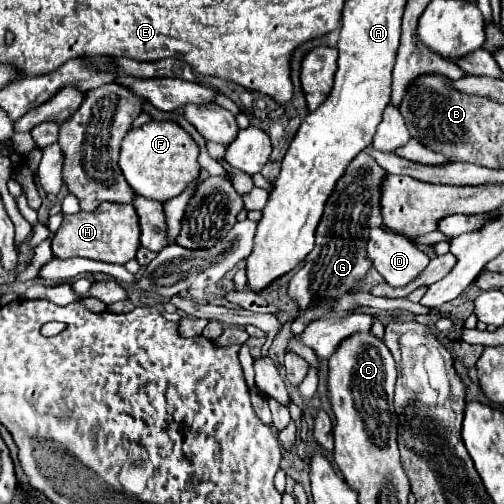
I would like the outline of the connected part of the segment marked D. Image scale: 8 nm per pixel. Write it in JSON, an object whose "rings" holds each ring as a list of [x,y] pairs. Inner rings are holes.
{"rings":[[[384,228],[370,230],[368,258],[374,262],[374,268],[382,274],[382,278],[394,288],[414,282],[430,264],[430,258],[420,252],[414,242],[386,232]]]}

